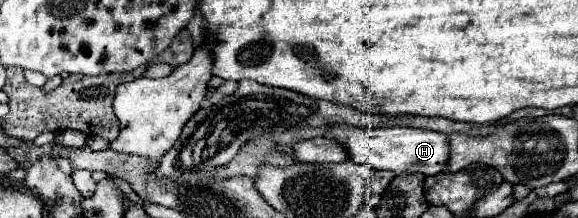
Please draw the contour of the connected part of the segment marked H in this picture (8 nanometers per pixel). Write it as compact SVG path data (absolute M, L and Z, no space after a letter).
M334 125L326 137L336 137L336 141L344 141L344 145L348 145L348 153L352 153L352 161L370 165L372 169L388 169L396 175L424 173L428 177L434 177L446 171L450 159L448 135L428 129L412 129L412 127L360 129L352 125Z

